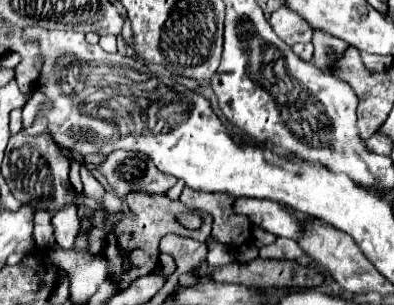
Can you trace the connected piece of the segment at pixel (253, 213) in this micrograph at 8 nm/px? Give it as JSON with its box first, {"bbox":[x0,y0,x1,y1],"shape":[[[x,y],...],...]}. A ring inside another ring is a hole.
{"bbox":[233,198,301,240],"shape":[[[235,198],[233,208],[237,210],[237,214],[245,214],[255,226],[267,232],[293,240],[301,236],[299,222],[277,202],[269,202],[261,198]]]}

